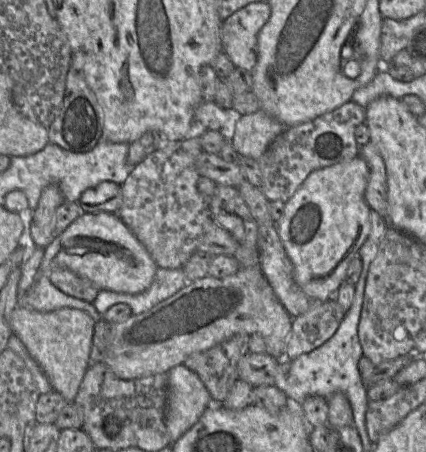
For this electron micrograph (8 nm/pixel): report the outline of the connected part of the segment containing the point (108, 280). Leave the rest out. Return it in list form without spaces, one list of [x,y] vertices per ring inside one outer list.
[[[82,213],[66,230],[56,236],[45,248],[39,274],[49,277],[54,268],[68,269],[77,275],[92,281],[100,290],[116,293],[138,294],[146,291],[154,281],[158,266],[133,232],[115,213]]]

